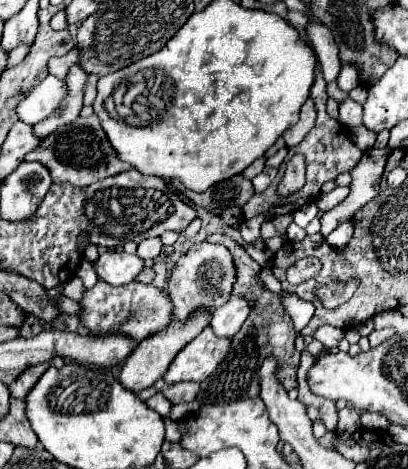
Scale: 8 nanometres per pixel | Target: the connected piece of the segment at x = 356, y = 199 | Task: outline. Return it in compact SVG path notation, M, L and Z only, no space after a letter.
M366 149L362 153L362 159L352 169L352 183L350 183L350 195L332 211L324 213L320 217L322 229L320 233L328 237L328 233L342 221L352 219L360 207L364 207L368 201L372 201L380 193L380 177L384 171L386 157L390 155L388 149Z

